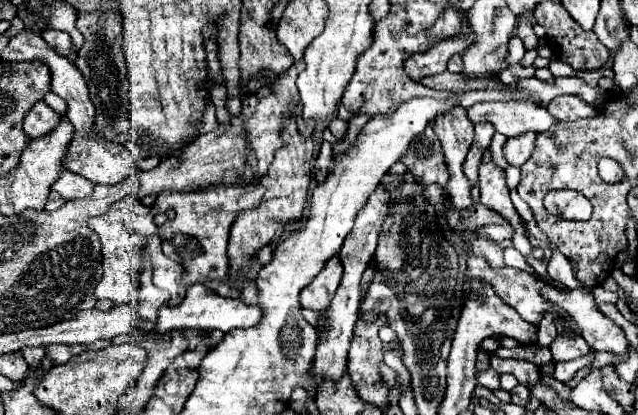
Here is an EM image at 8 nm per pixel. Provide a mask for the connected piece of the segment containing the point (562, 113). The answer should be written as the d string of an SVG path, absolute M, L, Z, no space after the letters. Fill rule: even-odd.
M580 95L554 97L548 103L548 109L554 115L554 119L560 119L560 121L578 121L578 119L588 119L594 115L594 107L586 105Z

